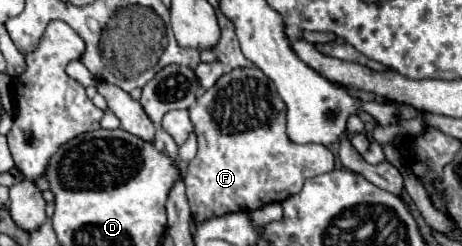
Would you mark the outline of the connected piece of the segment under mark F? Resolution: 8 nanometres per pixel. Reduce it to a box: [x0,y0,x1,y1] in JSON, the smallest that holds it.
[184,67,334,225]

